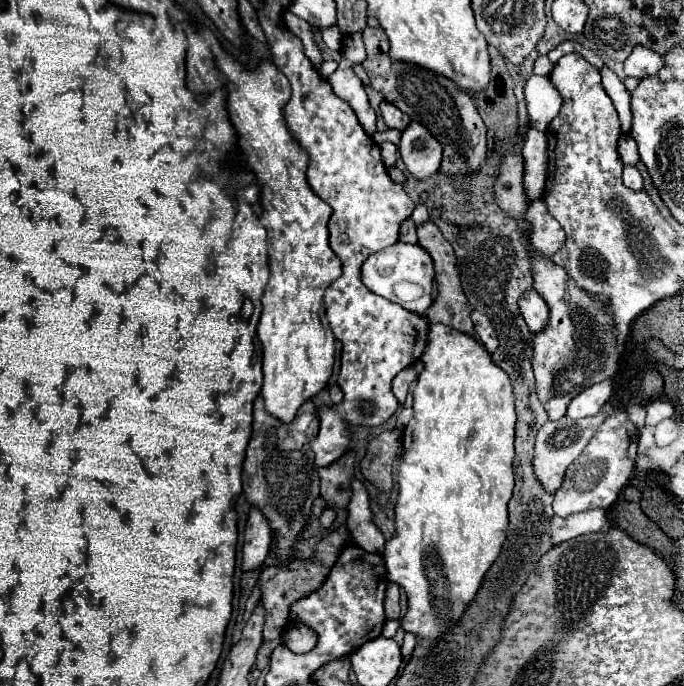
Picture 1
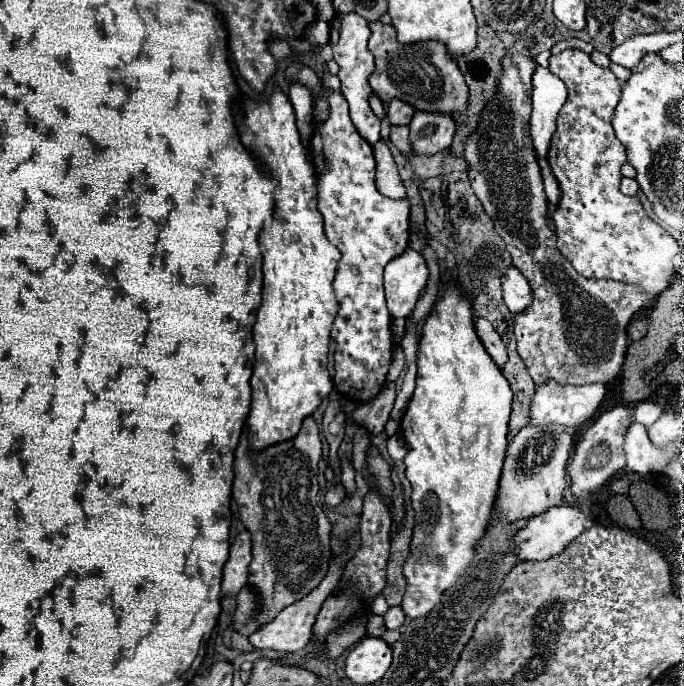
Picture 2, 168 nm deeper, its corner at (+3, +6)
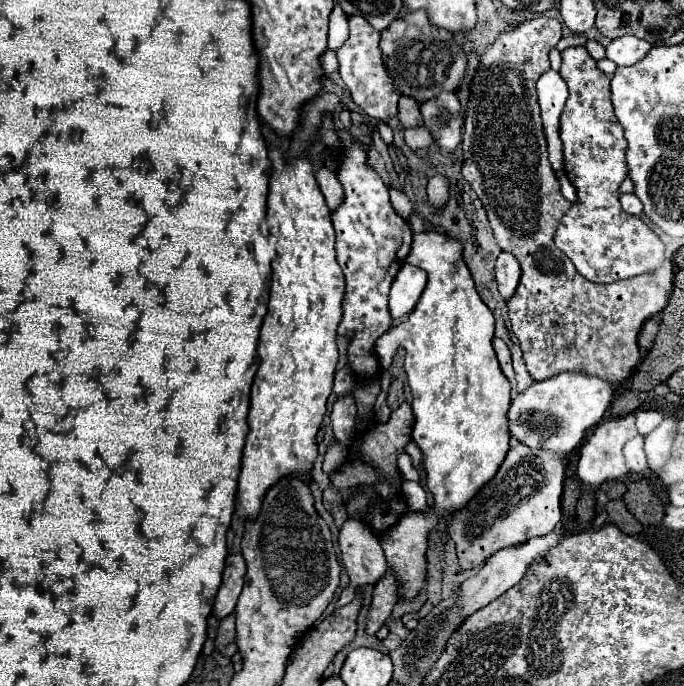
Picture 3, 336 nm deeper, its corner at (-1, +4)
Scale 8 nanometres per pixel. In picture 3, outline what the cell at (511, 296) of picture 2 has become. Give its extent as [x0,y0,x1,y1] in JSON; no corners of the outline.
[496,252,520,300]

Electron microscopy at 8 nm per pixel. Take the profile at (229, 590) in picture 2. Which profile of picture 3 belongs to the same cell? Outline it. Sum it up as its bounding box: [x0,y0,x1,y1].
[214,552,246,618]

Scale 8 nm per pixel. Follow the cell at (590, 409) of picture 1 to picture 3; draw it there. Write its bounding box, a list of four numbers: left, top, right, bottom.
[508,372,612,452]

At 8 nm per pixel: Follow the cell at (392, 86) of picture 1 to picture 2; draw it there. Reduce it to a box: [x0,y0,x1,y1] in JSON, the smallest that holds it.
[370,22,468,120]

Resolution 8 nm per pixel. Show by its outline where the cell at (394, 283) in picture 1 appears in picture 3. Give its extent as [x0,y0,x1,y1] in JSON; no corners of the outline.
[390,264,428,320]

